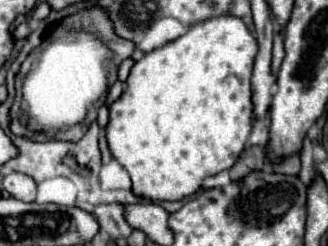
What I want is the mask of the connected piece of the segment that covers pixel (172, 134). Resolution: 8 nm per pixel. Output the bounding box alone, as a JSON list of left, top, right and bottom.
[105,16,257,202]

